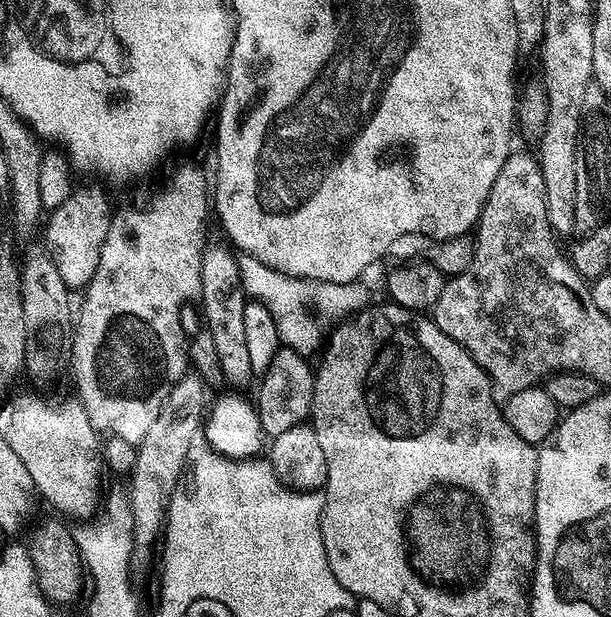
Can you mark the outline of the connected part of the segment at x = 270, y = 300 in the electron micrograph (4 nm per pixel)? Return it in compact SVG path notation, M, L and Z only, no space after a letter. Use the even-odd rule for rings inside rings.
M254 259L241 260L240 278L242 279L245 296L247 298L250 298L251 300L256 300L258 302L261 302L266 307L266 309L270 311L270 315L272 315L274 318L274 325L276 326L278 330L278 335L279 335L281 346L284 346L285 348L290 349L290 350L298 351L299 354L302 354L307 357L311 356L312 352L314 352L315 350L317 352L321 348L321 345L324 339L324 330L322 331L321 329L321 325L322 325L321 321L324 323L328 323L332 321L331 323L334 323L334 322L346 319L350 316L353 316L359 313L361 310L367 308L371 304L371 301L373 300L373 298L371 299L372 293L369 287L366 284L364 284L366 282L364 282L363 280L357 279L357 280L352 281L350 284L326 283L325 281L320 281L320 280L302 280L300 277L288 277L284 272L274 271L273 268L266 267L264 263L259 263L259 261L254 260ZM312 307L316 307L316 313L321 321L318 318L312 317L308 315L306 312L304 312L304 310L308 311Z

